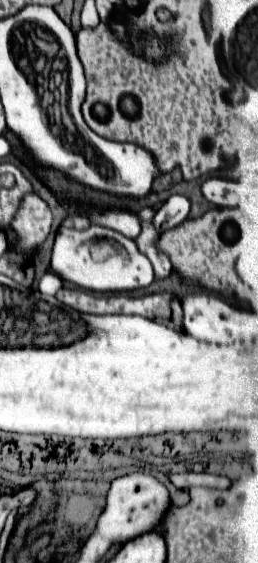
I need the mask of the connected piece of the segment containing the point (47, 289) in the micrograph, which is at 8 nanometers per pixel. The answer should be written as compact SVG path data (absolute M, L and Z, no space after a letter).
M44 273L38 283L38 291L44 295L56 295L60 287L62 287L62 279L56 273Z

